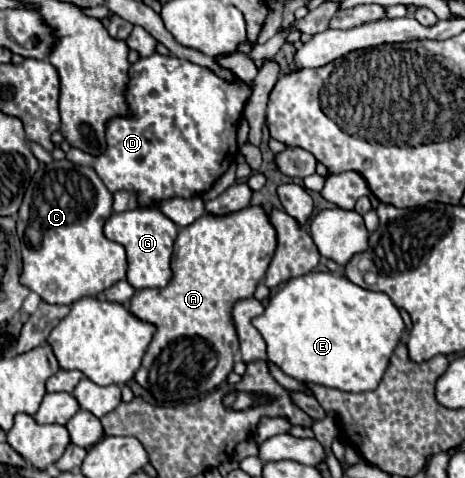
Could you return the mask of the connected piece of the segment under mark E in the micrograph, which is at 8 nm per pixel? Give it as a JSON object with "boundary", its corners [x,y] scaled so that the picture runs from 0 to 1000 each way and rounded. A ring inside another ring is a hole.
{"boundary":[[[662,569],[654,577],[619,586],[576,632],[568,657],[542,669],[546,686],[572,715],[576,757],[598,766],[611,782],[658,799],[723,812],[735,820],[787,820],[804,816],[826,787],[834,749],[865,707],[869,674],[860,649],[826,611],[800,611],[774,603],[740,577],[714,569]]]}

